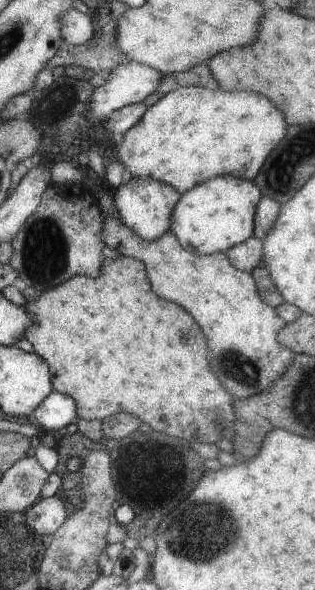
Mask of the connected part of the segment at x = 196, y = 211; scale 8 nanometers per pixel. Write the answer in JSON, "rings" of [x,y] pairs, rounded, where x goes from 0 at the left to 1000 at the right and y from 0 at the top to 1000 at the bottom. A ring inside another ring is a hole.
{"rings":[[[733,297],[670,300],[575,331],[540,381],[575,417],[619,429],[714,429],[806,398],[806,373],[835,324],[797,303]]]}

